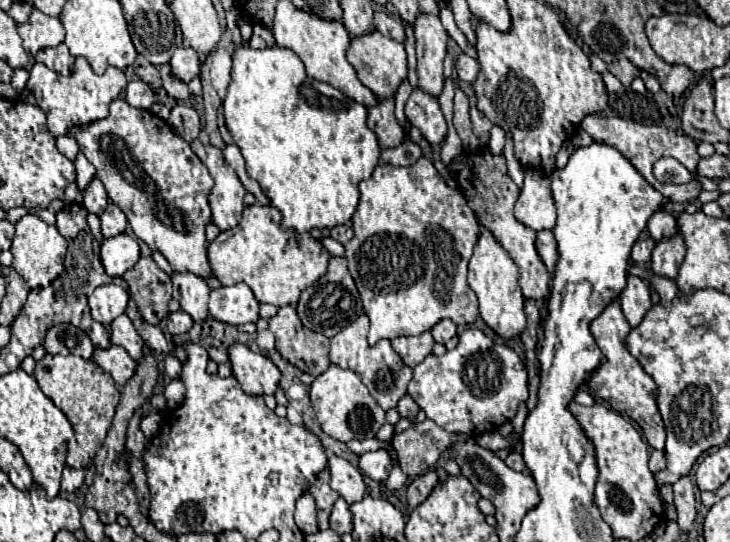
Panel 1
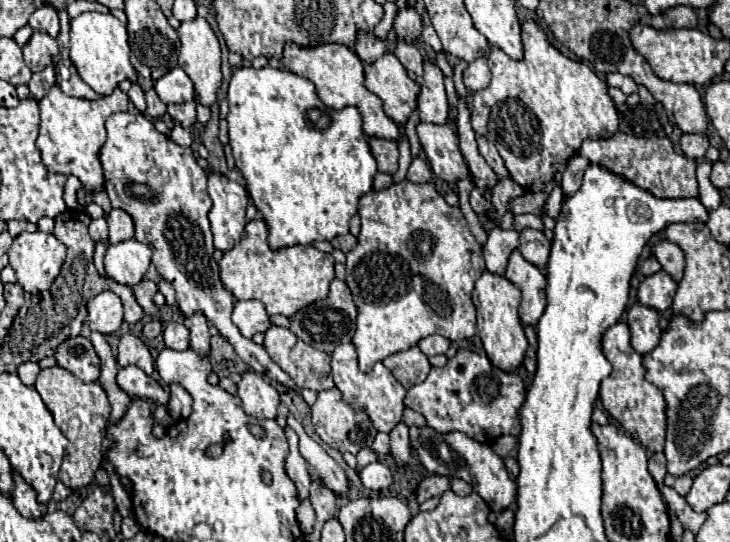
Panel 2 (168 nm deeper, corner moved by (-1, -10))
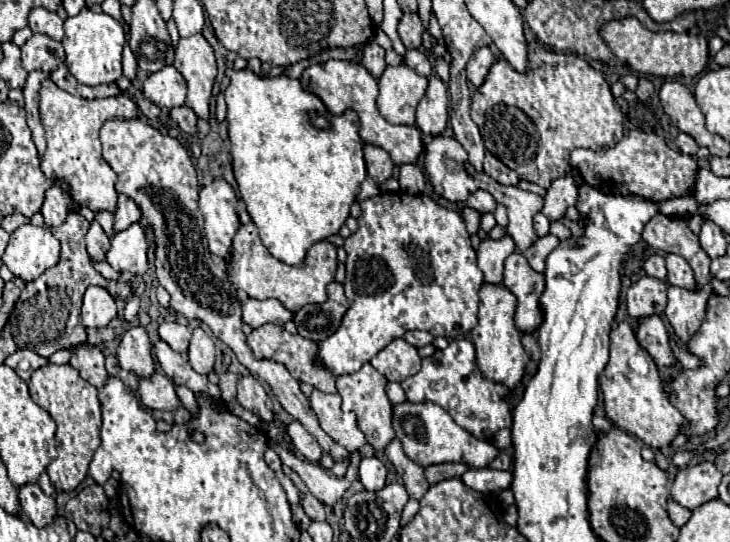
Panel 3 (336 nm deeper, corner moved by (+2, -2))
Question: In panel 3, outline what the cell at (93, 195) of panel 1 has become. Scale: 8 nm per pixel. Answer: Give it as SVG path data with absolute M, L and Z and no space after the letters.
M97 220L91 222L91 228L87 232L87 252L91 258L95 260L103 260L105 252L107 252L107 244L109 244L109 236L103 232L101 224Z

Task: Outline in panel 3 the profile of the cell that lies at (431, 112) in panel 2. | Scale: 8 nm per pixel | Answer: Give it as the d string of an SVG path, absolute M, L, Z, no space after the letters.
M431 74L427 92L417 106L415 126L427 136L441 134L447 126L447 106L449 106L447 88L439 76Z

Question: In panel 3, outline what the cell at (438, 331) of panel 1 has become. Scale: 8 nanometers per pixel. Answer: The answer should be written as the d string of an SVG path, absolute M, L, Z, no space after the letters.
M411 330L411 332L407 332L403 338L405 338L409 344L413 344L415 348L427 346L427 344L431 344L431 342L435 340L435 336L433 336L431 332L427 332L427 330Z

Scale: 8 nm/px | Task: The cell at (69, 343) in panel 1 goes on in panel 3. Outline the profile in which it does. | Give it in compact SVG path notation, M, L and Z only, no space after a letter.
M85 342L85 344L73 346L69 352L71 352L69 364L79 372L79 376L83 380L87 380L89 384L93 384L97 388L99 388L99 384L103 384L103 380L107 380L109 374L103 366L105 356L97 346Z

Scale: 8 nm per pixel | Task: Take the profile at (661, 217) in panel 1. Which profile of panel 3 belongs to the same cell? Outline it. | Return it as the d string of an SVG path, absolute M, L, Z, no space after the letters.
M665 254L667 264L667 282L681 288L695 288L695 278L689 262L679 254Z

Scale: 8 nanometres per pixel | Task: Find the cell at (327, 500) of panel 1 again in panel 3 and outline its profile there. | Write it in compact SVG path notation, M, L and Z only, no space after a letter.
M285 468L285 474L293 480L293 484L299 488L301 492L301 505L305 508L305 512L309 514L309 518L312 521L324 521L325 520L325 506L307 490L307 486L303 484L303 480L289 468Z

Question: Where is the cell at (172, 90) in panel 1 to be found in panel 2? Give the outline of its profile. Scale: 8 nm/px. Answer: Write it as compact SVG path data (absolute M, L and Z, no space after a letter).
M170 104L168 114L182 128L190 128L196 122L196 104Z

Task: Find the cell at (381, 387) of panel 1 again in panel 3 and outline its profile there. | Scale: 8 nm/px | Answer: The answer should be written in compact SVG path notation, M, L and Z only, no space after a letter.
M365 364L355 374L337 376L337 392L343 398L343 410L351 410L357 414L359 426L363 428L367 442L377 450L383 450L395 436L395 432L393 432L393 404L389 402L385 386L387 386L387 378L381 372L377 372L371 364Z

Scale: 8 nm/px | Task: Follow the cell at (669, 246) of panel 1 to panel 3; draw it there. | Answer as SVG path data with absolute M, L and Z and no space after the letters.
M643 276L637 282L633 282L631 288L627 290L627 310L635 320L651 314L659 316L665 310L665 304L667 304L665 280Z

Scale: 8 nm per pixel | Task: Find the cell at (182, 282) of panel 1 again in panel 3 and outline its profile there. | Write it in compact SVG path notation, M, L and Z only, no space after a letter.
M195 328L189 342L189 362L199 374L209 374L215 362L215 346L213 340L201 330Z

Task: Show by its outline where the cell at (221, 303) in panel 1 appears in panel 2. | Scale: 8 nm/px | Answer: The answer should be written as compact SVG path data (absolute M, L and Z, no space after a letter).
M260 300L236 302L232 312L232 322L240 328L240 332L246 338L252 338L256 332L266 332L272 326L270 316L266 314L266 308Z

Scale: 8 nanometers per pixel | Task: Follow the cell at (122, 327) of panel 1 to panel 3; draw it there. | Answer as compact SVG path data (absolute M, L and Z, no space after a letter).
M143 326L129 328L121 336L121 344L117 348L117 360L119 366L127 372L133 372L137 376L151 376L155 372L155 362L151 354L151 342Z

